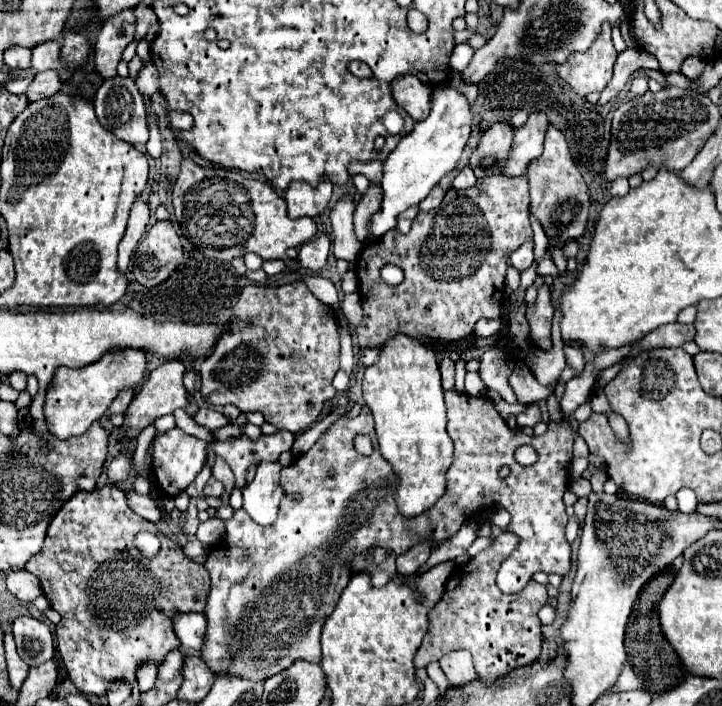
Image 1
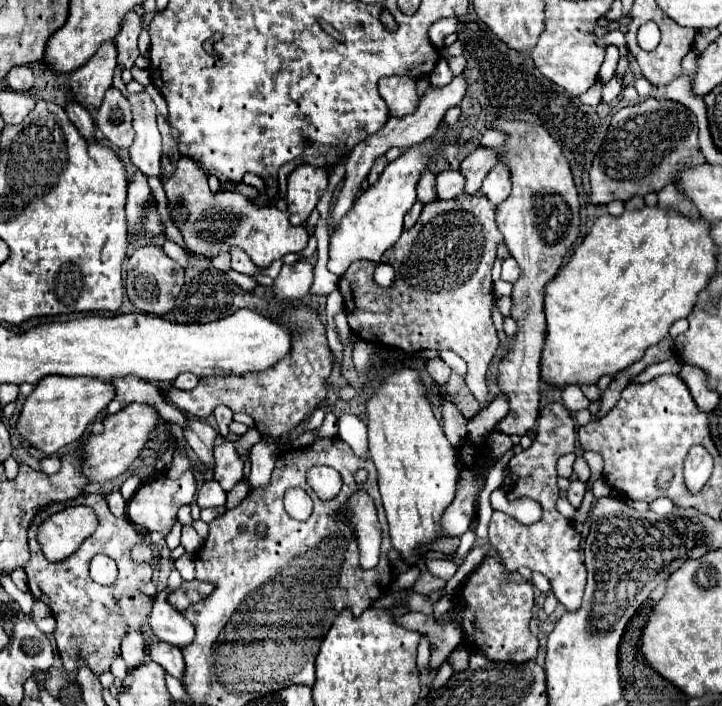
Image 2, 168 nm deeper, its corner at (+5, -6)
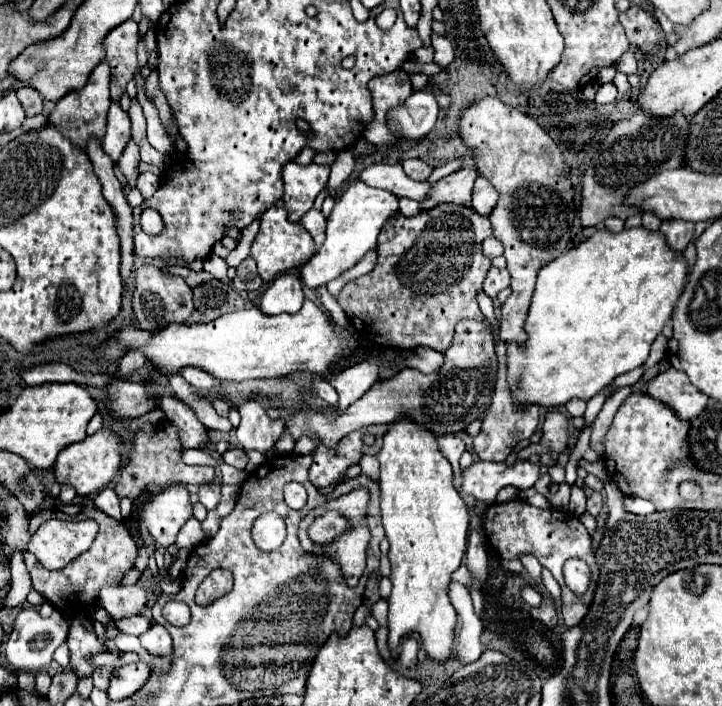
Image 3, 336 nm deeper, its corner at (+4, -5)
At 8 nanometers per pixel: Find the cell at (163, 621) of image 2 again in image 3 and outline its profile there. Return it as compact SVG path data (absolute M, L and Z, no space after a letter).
M134 615L134 617L128 617L128 619L122 619L122 621L116 621L116 627L128 635L142 635L146 633L150 627L152 627L152 621L148 617L142 617L142 615Z

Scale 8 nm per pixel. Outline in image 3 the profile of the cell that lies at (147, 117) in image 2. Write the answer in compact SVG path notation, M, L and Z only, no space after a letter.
M144 171L140 177L138 177L138 189L140 193L144 195L144 199L148 199L150 195L154 195L154 191L160 187L160 177L154 175L152 171Z

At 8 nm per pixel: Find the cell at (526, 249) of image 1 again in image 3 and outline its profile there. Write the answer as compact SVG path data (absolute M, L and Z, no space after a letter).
M492 267L486 275L486 281L484 281L484 293L490 297L490 299L496 299L496 295L510 285L510 273L508 269L496 269Z

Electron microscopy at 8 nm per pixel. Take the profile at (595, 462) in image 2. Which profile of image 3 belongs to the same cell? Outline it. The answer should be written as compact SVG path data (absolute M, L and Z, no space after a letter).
M594 491L586 502L586 511L596 518L602 511L603 505L604 502L601 493Z

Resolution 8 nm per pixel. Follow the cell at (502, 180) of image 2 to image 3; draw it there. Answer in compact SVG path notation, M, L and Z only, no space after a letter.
M478 177L476 185L474 185L474 195L472 195L472 207L480 213L480 215L490 215L492 209L496 207L500 195L498 191L494 191L494 185L486 179L486 177Z

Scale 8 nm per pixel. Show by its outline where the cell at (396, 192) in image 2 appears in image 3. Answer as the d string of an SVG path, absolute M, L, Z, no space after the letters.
M362 181L352 183L330 213L324 245L302 267L302 273L300 273L302 283L308 287L322 287L328 281L340 277L344 271L352 269L358 261L362 261L364 255L376 247L382 227L388 223L390 217L398 213L398 201L400 197L394 195L392 191L374 189Z

